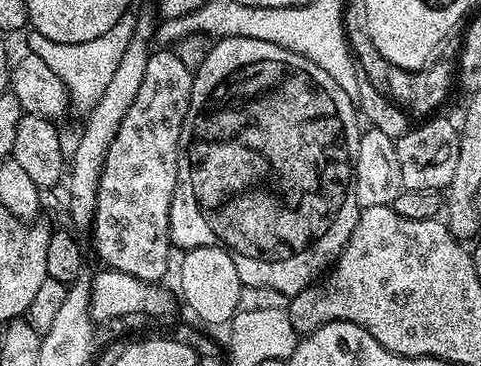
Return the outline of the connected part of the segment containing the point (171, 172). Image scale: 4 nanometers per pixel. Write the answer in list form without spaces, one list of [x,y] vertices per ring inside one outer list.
[[[166,47],[155,48],[148,59],[140,92],[132,107],[128,107],[128,115],[124,115],[124,123],[120,123],[120,129],[116,131],[116,137],[112,139],[112,145],[108,147],[108,155],[104,159],[104,171],[100,175],[100,187],[96,195],[98,210],[94,212],[92,226],[94,249],[103,261],[103,266],[124,271],[141,281],[161,282],[161,277],[170,265],[170,204],[178,174],[180,131],[188,115],[193,82],[194,73],[184,67],[177,52]]]

